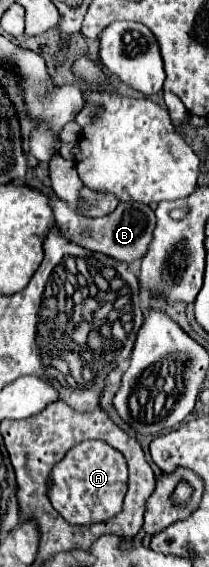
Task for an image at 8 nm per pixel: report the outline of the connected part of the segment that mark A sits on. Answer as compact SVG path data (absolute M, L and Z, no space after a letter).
M84 440L82 444L76 444L50 472L52 476L52 490L50 490L50 502L56 508L58 514L64 516L64 520L68 524L74 526L92 526L98 522L106 522L110 518L114 518L114 514L118 514L122 510L122 500L126 496L126 476L128 476L128 468L126 468L126 458L110 448L104 440Z

